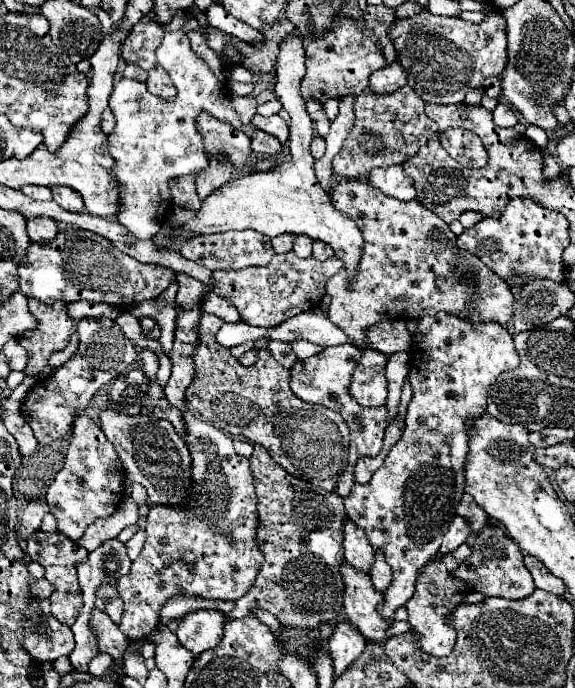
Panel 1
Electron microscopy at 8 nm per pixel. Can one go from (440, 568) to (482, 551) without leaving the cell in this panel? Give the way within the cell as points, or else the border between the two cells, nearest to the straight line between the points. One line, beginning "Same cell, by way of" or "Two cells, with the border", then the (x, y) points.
Two cells, with the border (471, 548), (472, 554), (469, 554), (468, 559), (452, 575), (453, 578), (461, 579), (461, 582), (469, 583), (473, 590)

